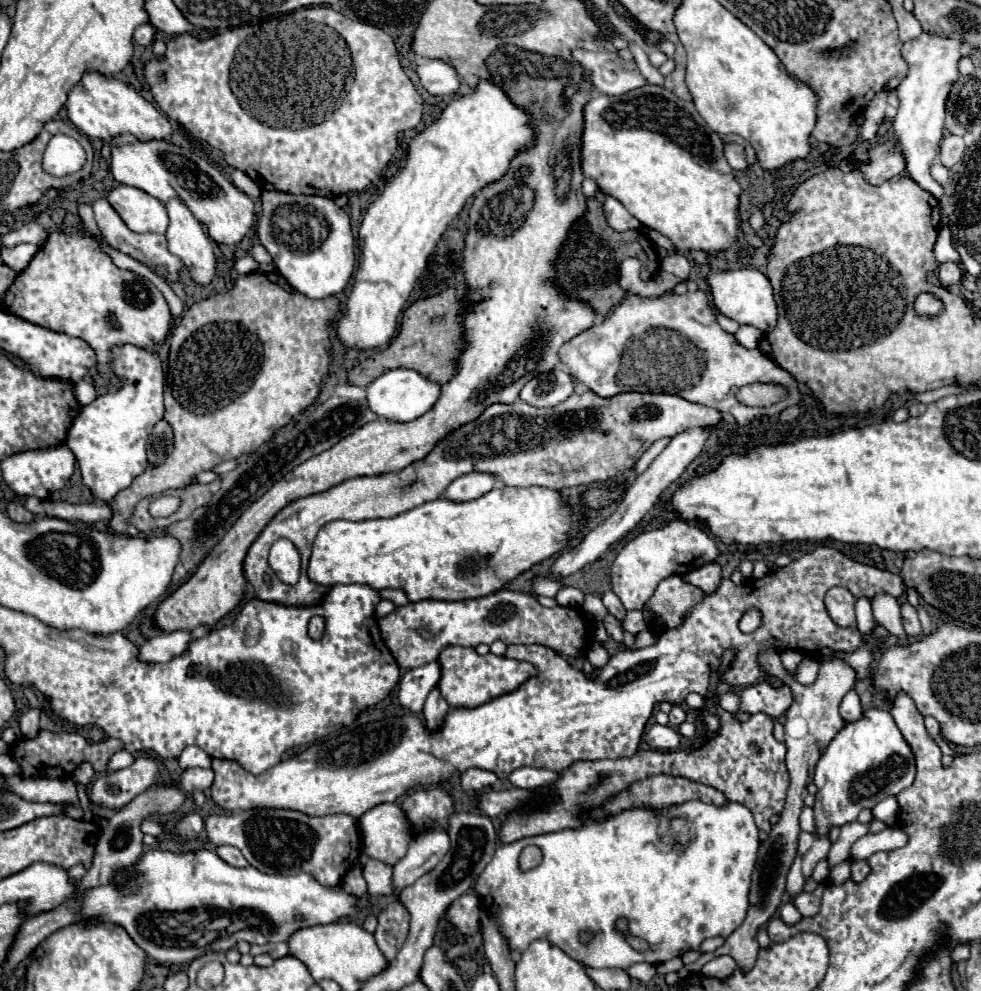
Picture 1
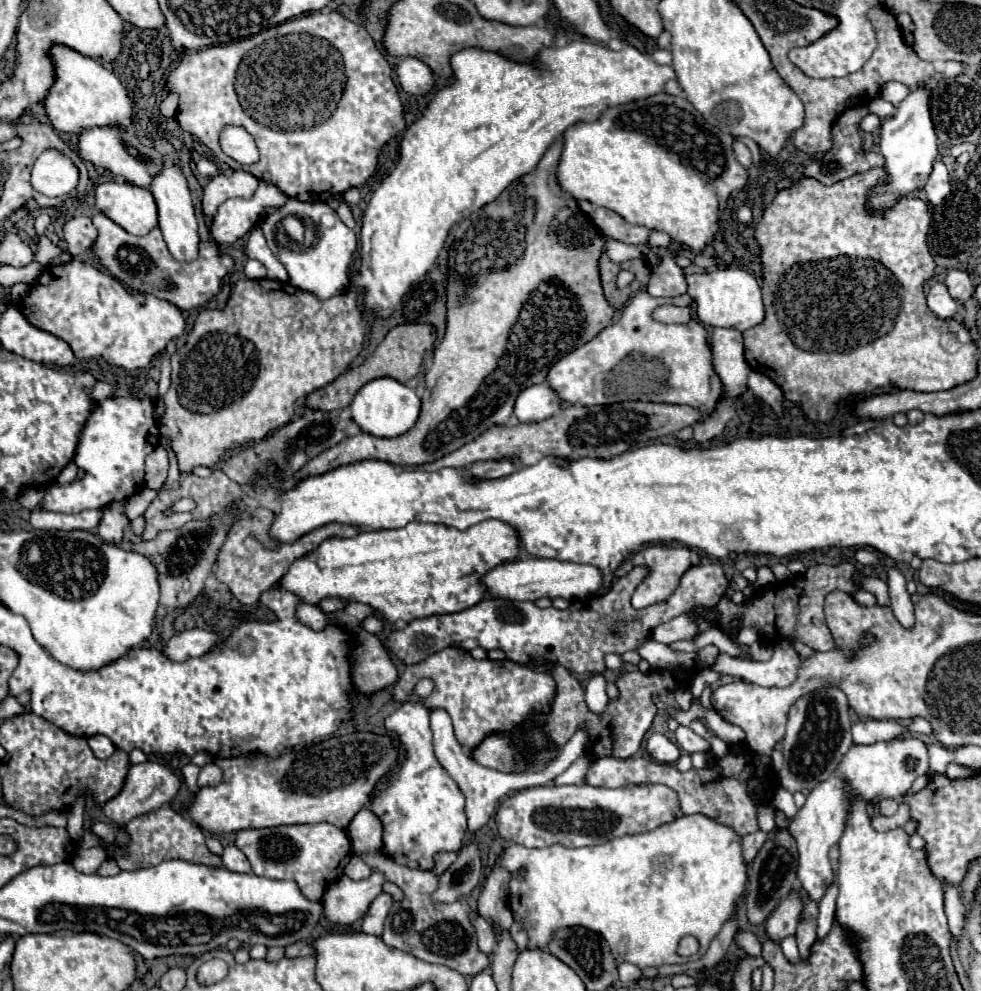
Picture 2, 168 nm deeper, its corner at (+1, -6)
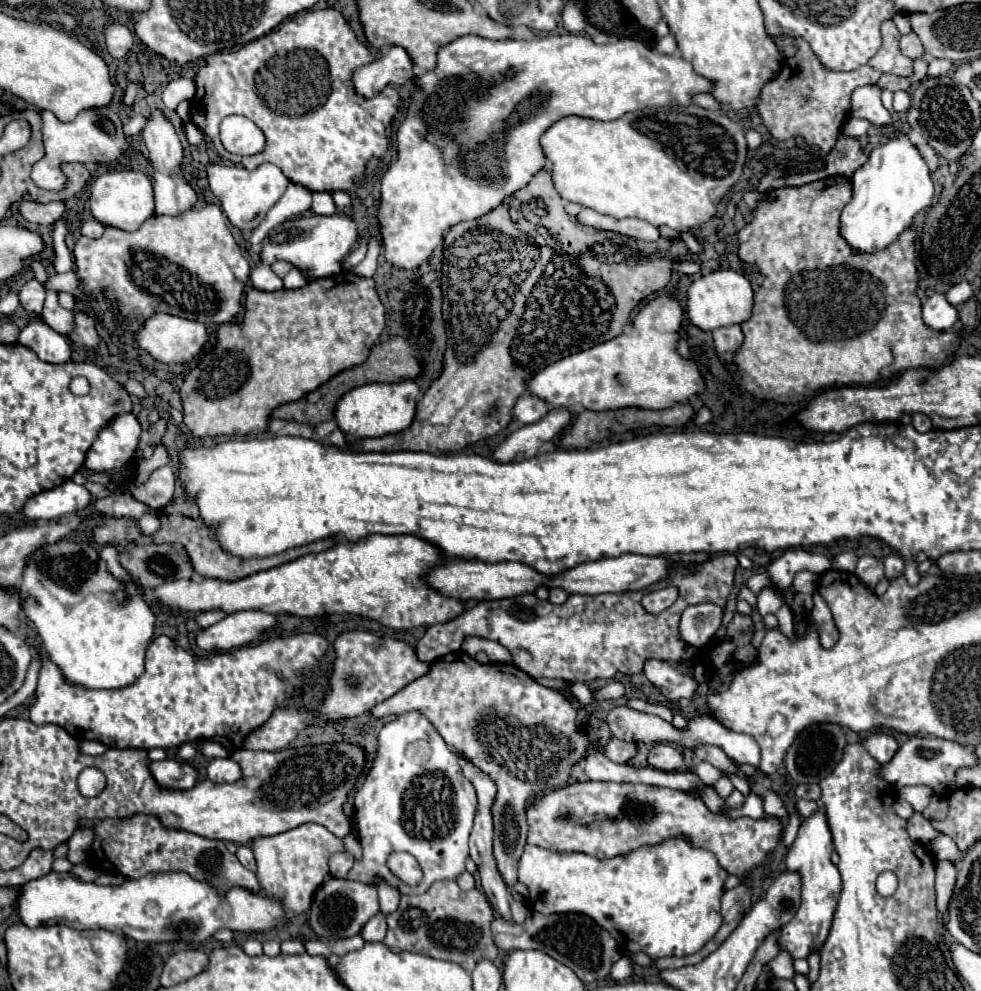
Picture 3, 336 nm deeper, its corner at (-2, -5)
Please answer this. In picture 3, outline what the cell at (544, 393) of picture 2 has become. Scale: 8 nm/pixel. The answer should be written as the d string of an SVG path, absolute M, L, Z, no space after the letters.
M525 393L519 397L519 401L513 407L513 415L521 423L535 423L549 411L545 401L539 401L539 397L531 397L531 393Z

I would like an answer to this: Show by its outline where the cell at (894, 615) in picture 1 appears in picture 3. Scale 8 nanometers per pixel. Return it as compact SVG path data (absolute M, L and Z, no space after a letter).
M863 555L859 557L857 561L857 569L855 569L855 575L869 587L869 589L875 589L877 581L883 579L883 563L871 555Z

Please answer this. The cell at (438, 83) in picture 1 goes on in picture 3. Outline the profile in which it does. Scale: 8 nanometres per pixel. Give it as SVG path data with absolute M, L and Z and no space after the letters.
M391 45L375 61L353 71L353 89L361 97L375 97L387 85L403 85L413 79L413 65L403 47Z

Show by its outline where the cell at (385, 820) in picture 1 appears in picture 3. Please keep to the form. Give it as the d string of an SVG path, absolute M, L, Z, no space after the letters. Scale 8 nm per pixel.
M332 877L313 895L313 903L309 909L309 925L321 939L343 939L357 935L363 925L377 913L377 889L373 885Z

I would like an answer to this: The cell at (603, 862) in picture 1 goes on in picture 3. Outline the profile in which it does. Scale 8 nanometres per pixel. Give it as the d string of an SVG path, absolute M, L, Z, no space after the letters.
M681 837L663 841L663 845L643 847L627 857L597 859L585 853L555 853L535 845L525 845L519 859L519 881L529 889L529 901L539 903L533 907L541 913L587 913L597 925L613 933L621 951L643 951L651 959L659 957L685 957L697 953L719 931L721 913L719 901L727 873L715 861L713 853L695 849Z

